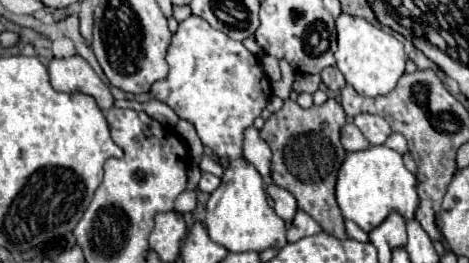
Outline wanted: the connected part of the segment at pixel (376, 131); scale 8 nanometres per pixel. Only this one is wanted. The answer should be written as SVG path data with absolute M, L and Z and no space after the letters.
M359 114L353 118L353 124L363 132L363 136L369 140L369 144L385 144L387 136L391 134L391 126L375 114Z

